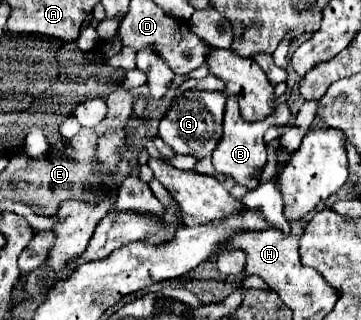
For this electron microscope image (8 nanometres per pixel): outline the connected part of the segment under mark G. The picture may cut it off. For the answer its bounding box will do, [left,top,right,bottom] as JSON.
[158,90,226,160]

